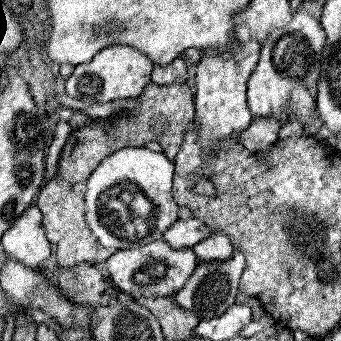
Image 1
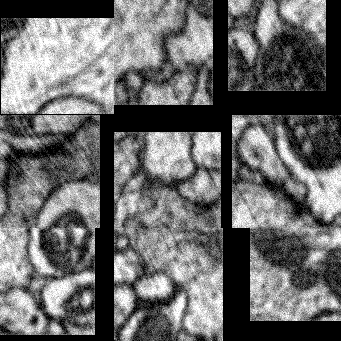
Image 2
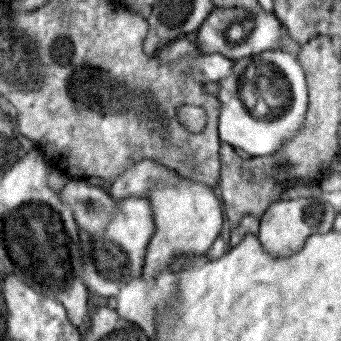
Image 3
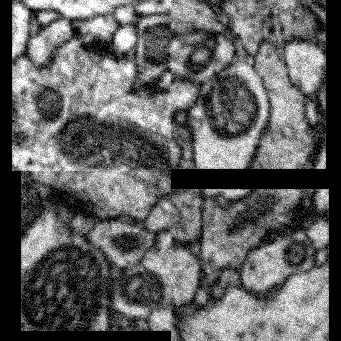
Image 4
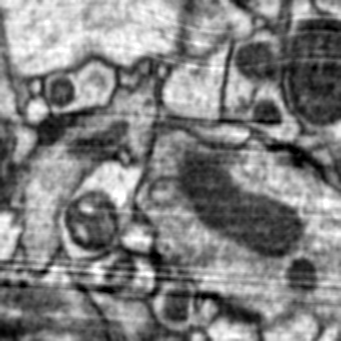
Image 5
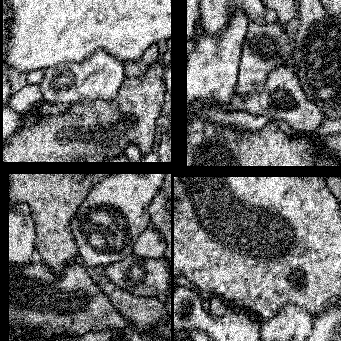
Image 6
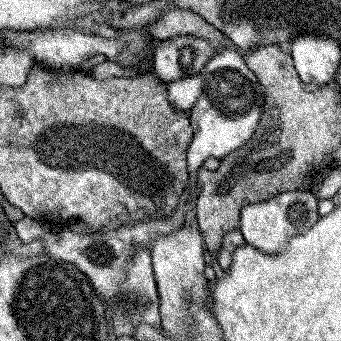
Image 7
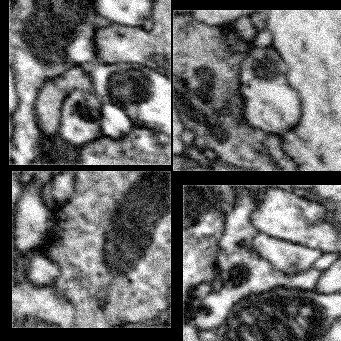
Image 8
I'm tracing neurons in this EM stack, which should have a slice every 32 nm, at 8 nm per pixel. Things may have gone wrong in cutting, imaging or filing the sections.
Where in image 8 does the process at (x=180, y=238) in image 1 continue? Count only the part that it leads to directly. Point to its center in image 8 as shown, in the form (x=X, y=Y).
(x=115, y=125)

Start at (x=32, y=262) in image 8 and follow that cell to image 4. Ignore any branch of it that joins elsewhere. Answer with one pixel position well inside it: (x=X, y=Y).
(x=40, y=48)

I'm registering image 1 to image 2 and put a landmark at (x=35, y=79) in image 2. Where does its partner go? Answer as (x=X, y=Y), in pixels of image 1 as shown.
(x=83, y=26)

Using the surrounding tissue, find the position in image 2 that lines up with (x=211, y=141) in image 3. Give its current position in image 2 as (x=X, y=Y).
(x=123, y=206)

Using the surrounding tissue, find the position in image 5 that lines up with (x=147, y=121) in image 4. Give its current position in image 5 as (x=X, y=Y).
(x=199, y=228)

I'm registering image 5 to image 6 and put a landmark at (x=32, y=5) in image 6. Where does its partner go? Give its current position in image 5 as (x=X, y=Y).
(x=15, y=11)

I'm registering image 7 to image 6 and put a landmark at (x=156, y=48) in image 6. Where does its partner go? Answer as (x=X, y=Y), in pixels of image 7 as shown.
(x=222, y=265)

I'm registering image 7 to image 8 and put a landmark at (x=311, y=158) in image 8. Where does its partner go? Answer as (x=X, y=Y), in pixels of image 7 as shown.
(x=244, y=280)

